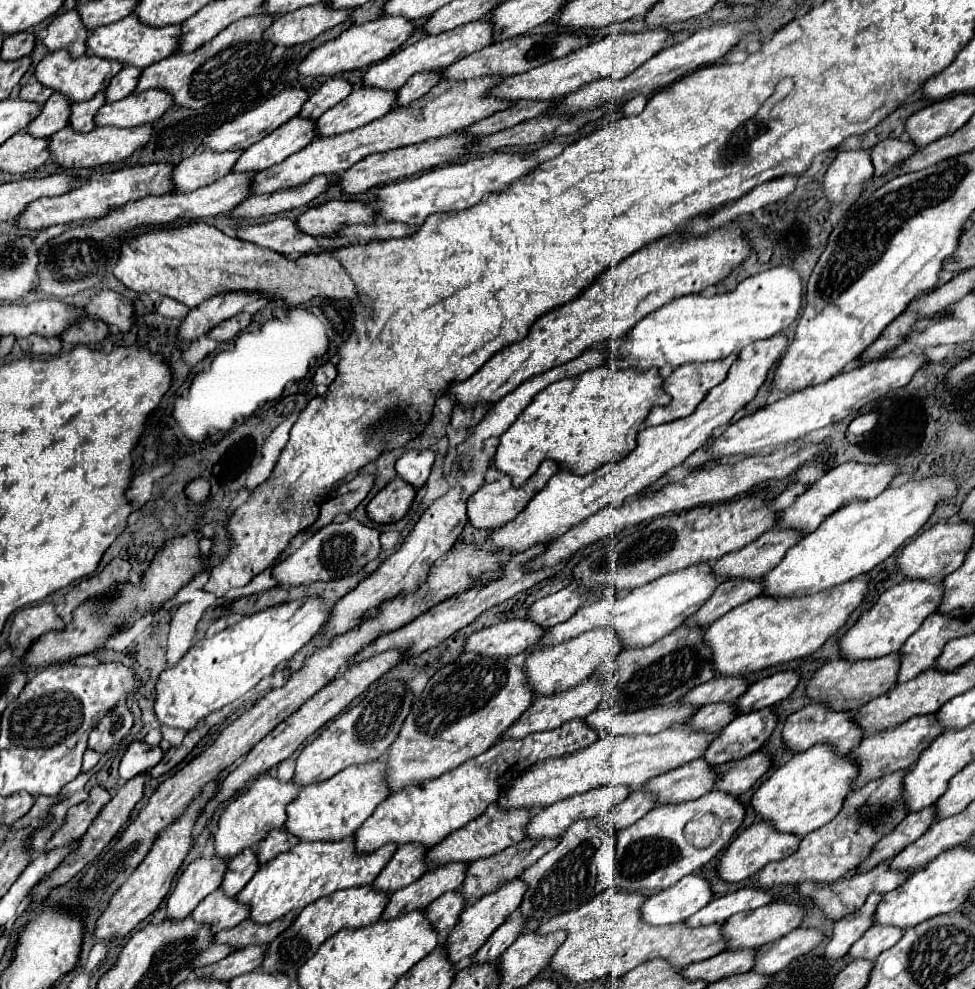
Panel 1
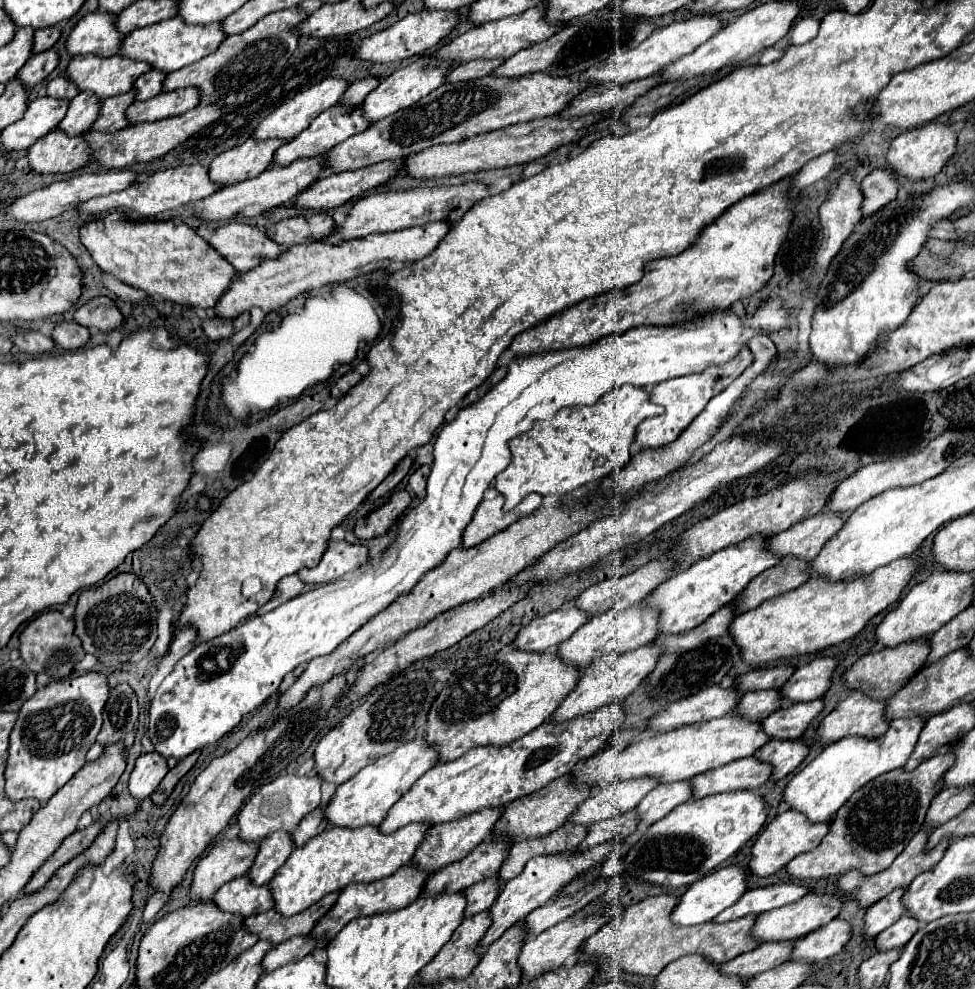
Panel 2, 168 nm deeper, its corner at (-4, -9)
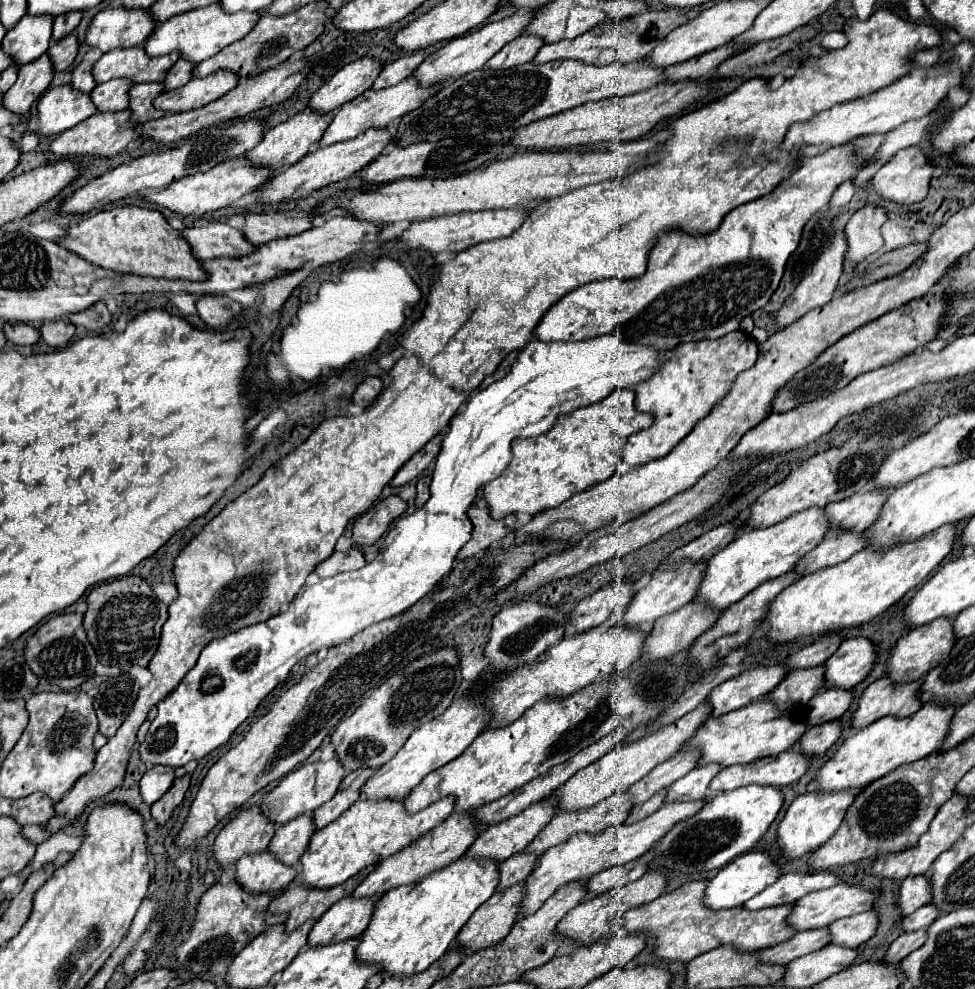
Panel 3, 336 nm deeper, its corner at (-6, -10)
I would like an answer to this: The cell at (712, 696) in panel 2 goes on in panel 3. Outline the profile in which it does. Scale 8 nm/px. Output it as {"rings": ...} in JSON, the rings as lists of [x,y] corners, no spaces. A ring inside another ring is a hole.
{"rings":[[[784,664],[774,666],[756,666],[746,672],[742,672],[736,678],[730,678],[728,682],[722,682],[716,686],[708,702],[712,704],[712,716],[722,716],[732,710],[738,710],[742,706],[748,706],[766,694],[770,694],[788,674]]]}

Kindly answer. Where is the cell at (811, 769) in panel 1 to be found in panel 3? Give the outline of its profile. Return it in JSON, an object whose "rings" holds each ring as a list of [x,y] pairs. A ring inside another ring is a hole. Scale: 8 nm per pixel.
{"rings":[[[924,704],[916,714],[898,718],[898,716],[884,716],[870,726],[858,730],[854,736],[844,740],[838,752],[820,768],[816,776],[816,784],[820,792],[836,792],[846,788],[864,788],[870,782],[886,776],[888,772],[896,770],[902,764],[916,762],[938,752],[948,736],[948,728],[952,716],[956,714],[954,704]]]}

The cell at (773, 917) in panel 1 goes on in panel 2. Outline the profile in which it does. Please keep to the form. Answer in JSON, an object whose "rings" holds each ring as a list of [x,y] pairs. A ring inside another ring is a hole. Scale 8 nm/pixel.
{"rings":[[[808,893],[804,895],[802,899],[798,899],[796,903],[792,905],[784,905],[780,909],[772,909],[768,913],[762,913],[756,917],[756,923],[754,927],[750,929],[750,935],[760,941],[760,943],[768,943],[768,941],[794,941],[798,937],[804,937],[806,933],[830,923],[838,911],[840,911],[842,903],[836,895],[814,895],[814,893]]]}

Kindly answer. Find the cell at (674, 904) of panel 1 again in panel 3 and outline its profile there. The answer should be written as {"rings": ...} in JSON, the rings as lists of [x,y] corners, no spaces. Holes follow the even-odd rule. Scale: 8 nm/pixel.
{"rings":[[[746,852],[728,862],[710,882],[706,888],[706,906],[712,910],[724,910],[724,908],[736,908],[742,906],[746,900],[774,884],[782,876],[782,866],[774,862],[768,854],[764,852]]]}

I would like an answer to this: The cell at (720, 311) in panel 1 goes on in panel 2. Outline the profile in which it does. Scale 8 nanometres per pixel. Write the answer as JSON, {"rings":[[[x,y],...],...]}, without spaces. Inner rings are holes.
{"rings":[[[770,297],[760,301],[760,305],[754,311],[746,311],[744,315],[736,315],[734,311],[712,311],[710,315],[704,315],[702,319],[694,319],[694,323],[678,323],[670,327],[636,327],[622,335],[610,335],[604,337],[592,345],[586,347],[574,347],[554,353],[540,353],[540,355],[528,355],[512,359],[508,367],[508,375],[492,387],[478,403],[464,407],[458,411],[456,419],[446,423],[434,443],[434,463],[432,473],[428,477],[428,495],[424,501],[410,509],[400,527],[394,543],[384,551],[378,567],[368,569],[358,575],[348,575],[338,581],[332,581],[328,585],[322,585],[318,589],[306,591],[274,611],[244,621],[242,625],[230,629],[228,633],[214,637],[202,645],[196,645],[186,657],[182,657],[174,671],[162,681],[158,687],[152,705],[148,709],[148,737],[154,743],[154,749],[162,757],[176,757],[184,759],[196,749],[202,749],[208,743],[216,743],[222,735],[230,733],[244,713],[254,711],[260,707],[272,693],[278,691],[282,679],[286,673],[294,671],[300,663],[308,663],[318,655],[332,653],[344,639],[348,639],[356,629],[360,629],[370,617],[386,609],[398,595],[408,593],[424,573],[438,567],[446,555],[460,543],[462,531],[472,519],[474,509],[482,501],[484,491],[490,487],[492,479],[504,471],[510,463],[510,449],[508,441],[514,435],[520,435],[522,431],[528,431],[534,421],[546,421],[554,415],[554,411],[570,405],[592,405],[598,401],[600,395],[630,383],[634,387],[652,387],[662,381],[700,373],[706,367],[722,365],[734,359],[738,351],[748,345],[748,341],[756,335],[772,335],[776,331],[782,331],[788,327],[790,309],[786,307],[786,301],[778,297]]]}

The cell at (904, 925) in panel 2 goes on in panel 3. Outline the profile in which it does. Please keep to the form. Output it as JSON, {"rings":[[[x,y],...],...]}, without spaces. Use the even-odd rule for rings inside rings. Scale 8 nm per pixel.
{"rings":[[[926,904],[922,908],[918,908],[916,912],[912,912],[910,916],[904,916],[902,920],[902,928],[906,932],[914,932],[920,928],[928,928],[928,924],[932,924],[938,918],[936,908],[932,908],[932,904]]]}

